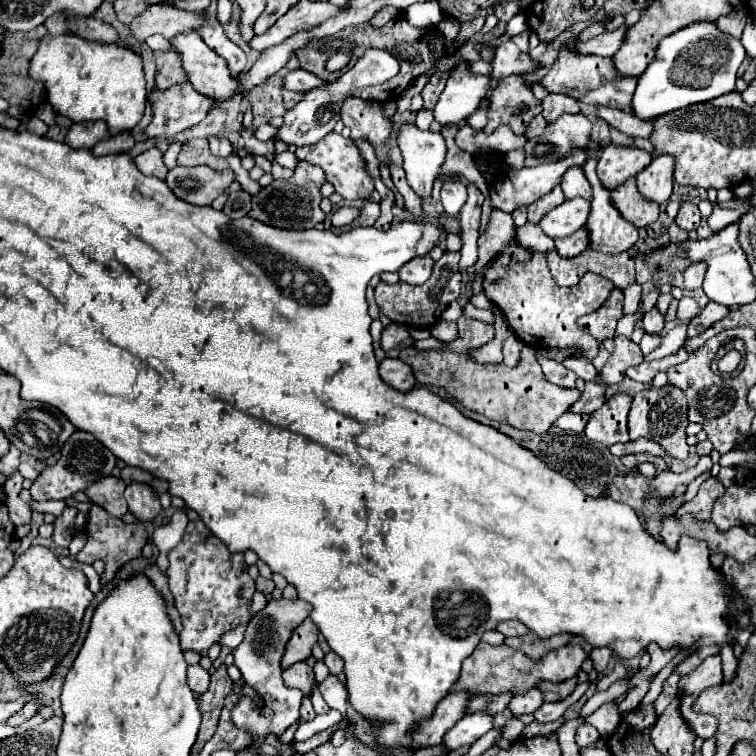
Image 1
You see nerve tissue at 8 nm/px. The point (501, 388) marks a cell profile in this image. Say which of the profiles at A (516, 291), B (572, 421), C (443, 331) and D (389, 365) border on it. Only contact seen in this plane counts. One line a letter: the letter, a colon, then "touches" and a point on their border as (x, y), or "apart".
A: touches (530, 346)
B: touches (561, 415)
C: touches (456, 336)
D: touches (413, 372)

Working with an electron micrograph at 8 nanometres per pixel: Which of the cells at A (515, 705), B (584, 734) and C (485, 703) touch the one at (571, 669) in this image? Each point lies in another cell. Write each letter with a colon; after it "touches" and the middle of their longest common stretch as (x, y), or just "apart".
A: touches (525, 693)
B: apart
C: touches (492, 694)

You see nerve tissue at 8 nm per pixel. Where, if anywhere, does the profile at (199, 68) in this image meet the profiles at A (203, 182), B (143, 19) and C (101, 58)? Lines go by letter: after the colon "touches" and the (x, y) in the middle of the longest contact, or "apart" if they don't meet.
A: apart
B: touches (181, 31)
C: apart

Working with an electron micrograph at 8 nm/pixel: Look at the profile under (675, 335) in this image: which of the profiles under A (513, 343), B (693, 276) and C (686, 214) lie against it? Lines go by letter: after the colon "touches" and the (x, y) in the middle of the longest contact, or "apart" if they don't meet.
A: apart
B: apart
C: apart

